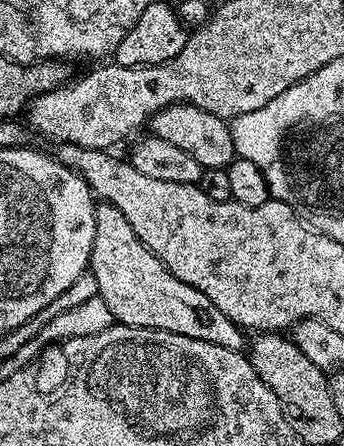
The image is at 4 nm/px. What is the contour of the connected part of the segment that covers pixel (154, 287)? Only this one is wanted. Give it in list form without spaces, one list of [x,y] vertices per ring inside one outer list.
[[[110,202],[96,208],[95,238],[89,267],[98,282],[98,295],[106,302],[117,323],[131,328],[166,330],[237,350],[245,347],[245,333],[241,327],[221,311],[214,310],[208,296],[172,275],[137,238],[133,227]]]

